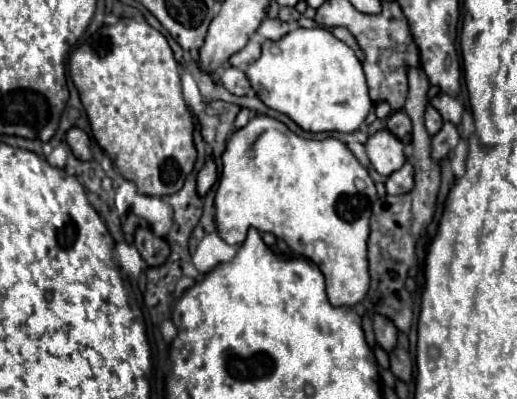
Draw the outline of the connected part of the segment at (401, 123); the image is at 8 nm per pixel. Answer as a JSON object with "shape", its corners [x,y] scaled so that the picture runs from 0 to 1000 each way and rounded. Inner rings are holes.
{"shape":[[[764,278],[749,293],[749,323],[776,353],[795,358],[795,298],[783,288],[783,278]]]}

